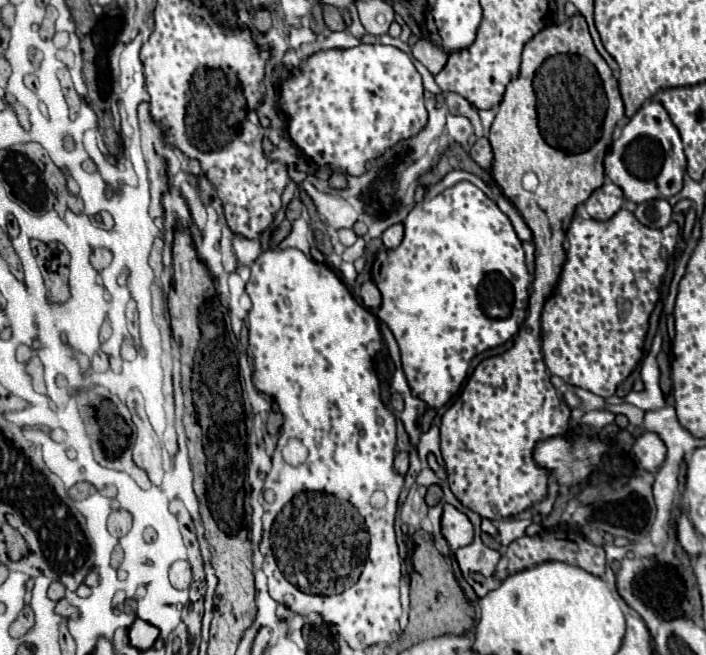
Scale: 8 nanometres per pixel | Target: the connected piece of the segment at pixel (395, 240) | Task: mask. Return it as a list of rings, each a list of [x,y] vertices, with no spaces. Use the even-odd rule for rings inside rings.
[[[394,224],[394,226],[390,226],[384,234],[382,234],[382,242],[384,242],[384,246],[388,248],[388,250],[392,250],[392,248],[396,248],[400,242],[402,242],[402,224]]]

